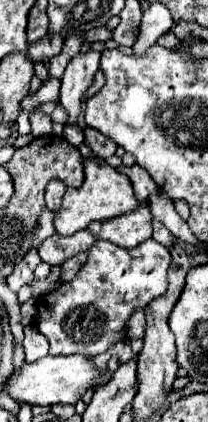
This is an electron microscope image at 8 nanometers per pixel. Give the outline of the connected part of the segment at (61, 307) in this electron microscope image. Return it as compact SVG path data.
M153 238L145 240L143 244L123 250L113 242L95 240L95 244L87 252L87 264L79 270L79 274L71 282L61 282L53 292L37 298L37 330L49 340L51 356L71 356L71 354L87 354L97 356L115 346L117 342L125 340L125 326L129 316L135 308L145 308L153 298L161 296L167 290L167 270L171 266L171 252L155 242Z

